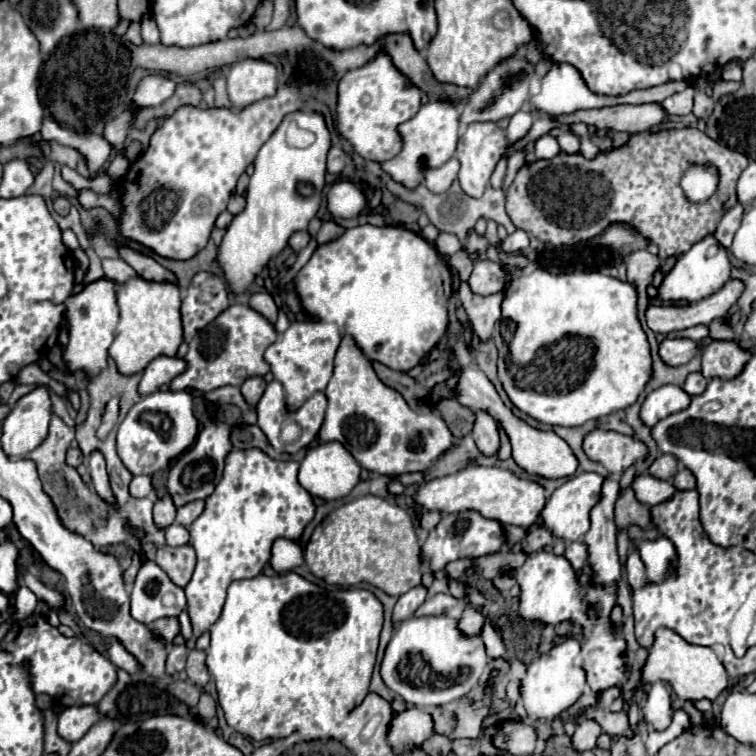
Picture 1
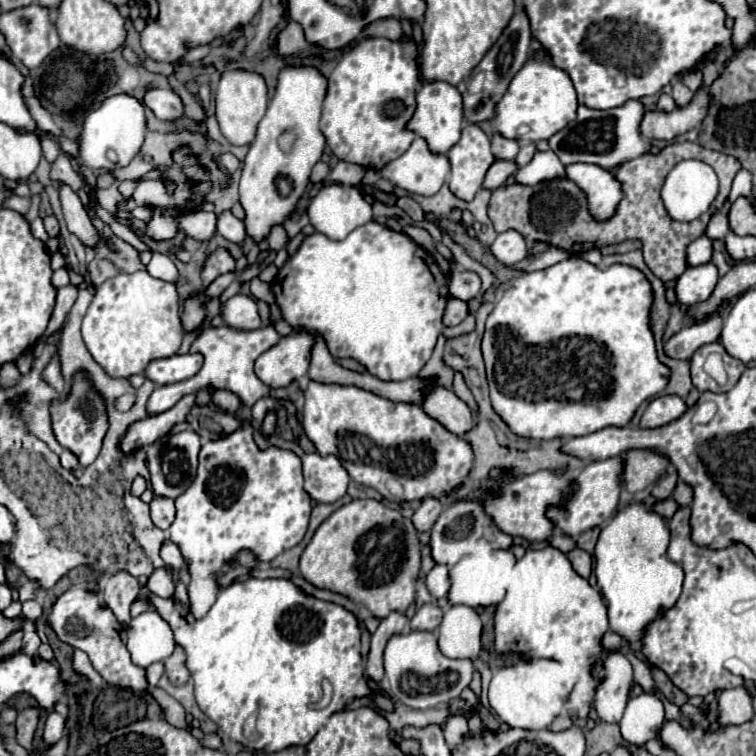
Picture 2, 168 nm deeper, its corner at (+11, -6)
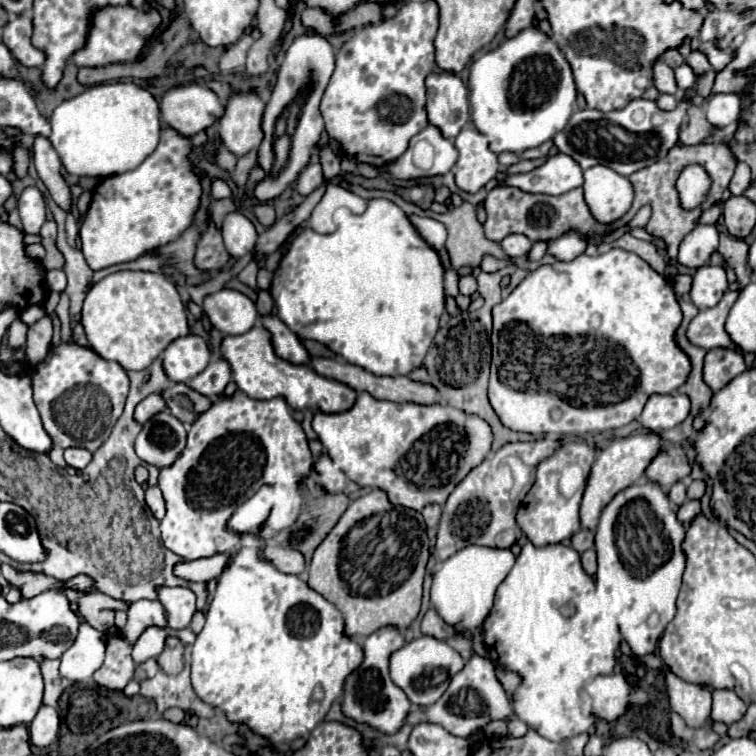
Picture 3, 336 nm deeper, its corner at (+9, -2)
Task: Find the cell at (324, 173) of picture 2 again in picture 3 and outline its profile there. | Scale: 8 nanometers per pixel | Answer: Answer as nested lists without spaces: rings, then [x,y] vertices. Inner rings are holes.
[[[313,163],[309,167],[305,167],[305,171],[299,175],[299,181],[297,181],[297,193],[299,195],[309,195],[313,193],[317,187],[321,187],[323,183],[323,171],[321,171],[321,165],[319,163]]]

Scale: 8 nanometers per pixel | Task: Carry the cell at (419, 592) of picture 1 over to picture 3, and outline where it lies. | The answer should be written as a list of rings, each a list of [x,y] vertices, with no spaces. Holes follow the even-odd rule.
[[[383,627],[363,639],[363,663],[343,683],[341,711],[345,717],[369,725],[383,735],[395,735],[405,725],[407,713],[411,711],[411,701],[389,677],[389,657],[403,645],[405,639],[395,627]]]

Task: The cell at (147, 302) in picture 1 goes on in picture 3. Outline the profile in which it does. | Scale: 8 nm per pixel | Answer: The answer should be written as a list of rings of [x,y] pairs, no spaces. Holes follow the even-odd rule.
[[[117,271],[113,275],[107,275],[99,283],[91,287],[91,291],[85,297],[81,321],[85,327],[85,335],[89,345],[105,359],[105,361],[117,361],[123,369],[147,369],[165,349],[171,341],[189,335],[187,327],[187,315],[185,307],[181,303],[181,297],[175,289],[175,285],[163,275],[163,273],[145,273],[145,271]]]

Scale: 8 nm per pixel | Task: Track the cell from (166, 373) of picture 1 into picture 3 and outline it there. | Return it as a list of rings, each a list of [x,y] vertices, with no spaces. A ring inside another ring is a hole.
[[[187,335],[175,339],[161,355],[165,373],[175,383],[187,383],[201,373],[209,363],[209,345],[199,335]]]

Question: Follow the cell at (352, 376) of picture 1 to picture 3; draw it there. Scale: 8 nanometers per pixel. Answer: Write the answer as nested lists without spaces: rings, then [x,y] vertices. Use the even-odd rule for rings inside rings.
[[[359,393],[355,405],[337,415],[317,413],[313,419],[313,431],[323,443],[331,461],[357,485],[383,489],[393,505],[403,505],[421,511],[429,503],[445,505],[451,491],[475,469],[491,451],[493,433],[487,421],[471,413],[463,413],[451,405],[417,405],[417,403],[393,403],[379,401],[369,393]]]

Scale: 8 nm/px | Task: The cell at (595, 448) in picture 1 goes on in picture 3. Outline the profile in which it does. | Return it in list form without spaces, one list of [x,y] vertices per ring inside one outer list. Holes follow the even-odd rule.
[[[663,443],[663,451],[651,461],[649,469],[645,471],[651,481],[657,481],[665,489],[669,489],[675,481],[685,479],[689,473],[691,463],[685,451],[681,453],[681,447],[673,443]]]

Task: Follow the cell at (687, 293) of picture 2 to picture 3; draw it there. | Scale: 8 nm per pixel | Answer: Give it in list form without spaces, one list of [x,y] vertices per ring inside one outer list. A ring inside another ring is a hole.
[[[703,265],[697,269],[693,277],[691,299],[699,309],[709,309],[721,301],[727,289],[729,289],[729,281],[725,269],[715,265]]]

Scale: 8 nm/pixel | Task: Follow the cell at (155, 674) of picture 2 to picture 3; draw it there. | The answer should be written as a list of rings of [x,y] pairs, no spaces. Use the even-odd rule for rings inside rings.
[[[147,659],[145,663],[141,663],[141,665],[135,667],[135,681],[149,679],[149,677],[153,677],[157,671],[159,671],[157,661],[155,661],[155,659]]]

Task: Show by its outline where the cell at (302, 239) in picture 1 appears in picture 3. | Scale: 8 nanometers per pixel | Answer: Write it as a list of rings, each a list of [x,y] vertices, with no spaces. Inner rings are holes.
[[[259,203],[253,207],[253,213],[257,217],[257,221],[265,227],[271,227],[275,223],[275,209],[269,203]]]

